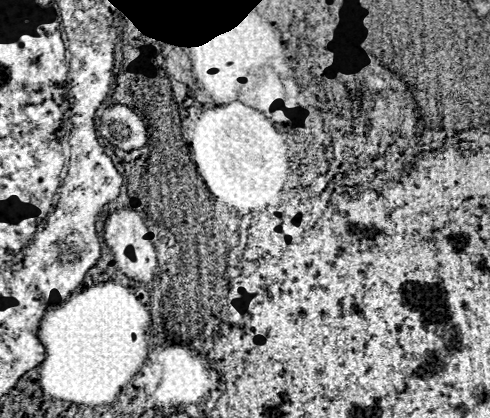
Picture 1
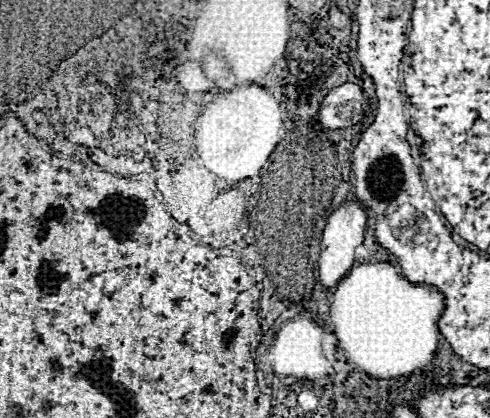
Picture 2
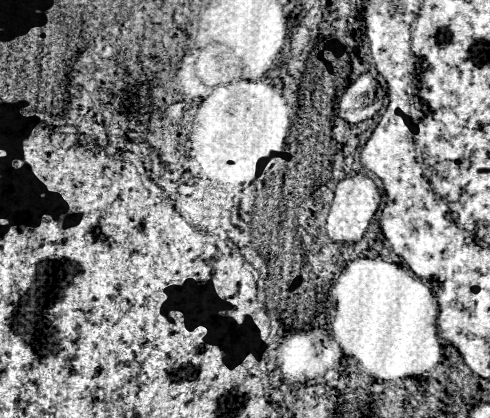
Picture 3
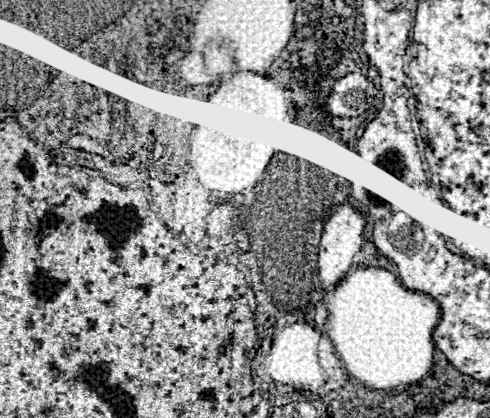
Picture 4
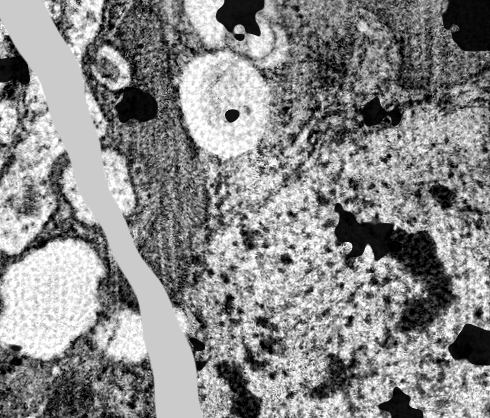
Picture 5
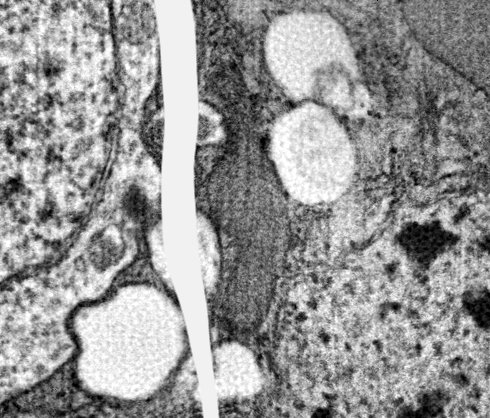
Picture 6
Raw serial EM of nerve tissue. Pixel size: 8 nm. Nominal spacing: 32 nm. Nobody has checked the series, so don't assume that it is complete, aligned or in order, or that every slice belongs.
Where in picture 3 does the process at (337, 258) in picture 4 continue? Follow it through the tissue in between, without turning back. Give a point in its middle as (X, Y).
(357, 199)

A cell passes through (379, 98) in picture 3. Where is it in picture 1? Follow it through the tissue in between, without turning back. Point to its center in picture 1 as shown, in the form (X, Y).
(119, 126)

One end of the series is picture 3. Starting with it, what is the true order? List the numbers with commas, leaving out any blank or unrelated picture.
3, 5, 1, 6, 4, 2

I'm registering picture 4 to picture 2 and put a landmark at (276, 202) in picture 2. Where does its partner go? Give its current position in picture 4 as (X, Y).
(272, 211)

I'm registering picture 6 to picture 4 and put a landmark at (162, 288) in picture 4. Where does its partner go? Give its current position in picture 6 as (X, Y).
(368, 306)

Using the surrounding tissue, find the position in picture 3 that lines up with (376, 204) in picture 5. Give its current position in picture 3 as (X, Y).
(87, 230)

